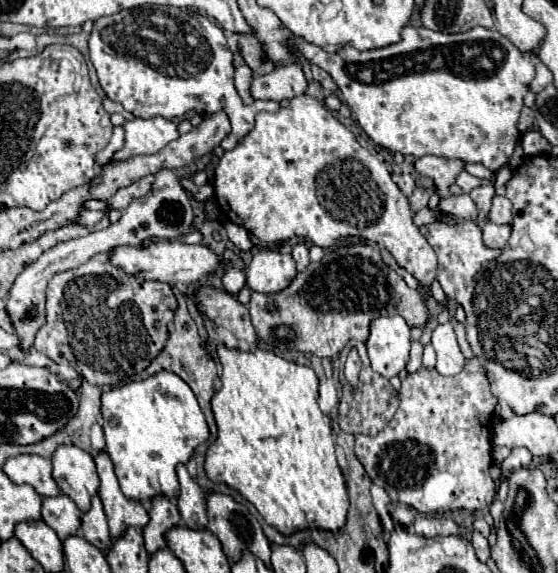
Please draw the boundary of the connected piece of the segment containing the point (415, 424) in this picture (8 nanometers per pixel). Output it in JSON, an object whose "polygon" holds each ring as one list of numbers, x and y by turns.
{"polygon":[[477,357,465,361,461,373,453,377,443,377,437,369,421,367,415,373,409,373,401,381,399,389,399,409,383,431,375,437,357,435,355,437,355,455,365,467,369,479,387,491,393,503,409,505,419,513,449,513,455,509,481,511,495,501,495,481,489,475,491,459,491,425,497,399,489,389,485,369]]}

